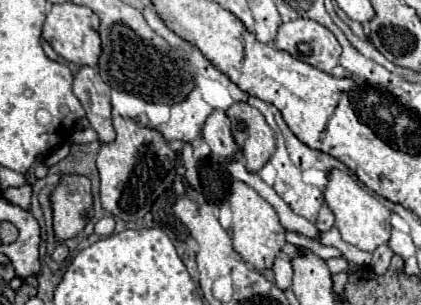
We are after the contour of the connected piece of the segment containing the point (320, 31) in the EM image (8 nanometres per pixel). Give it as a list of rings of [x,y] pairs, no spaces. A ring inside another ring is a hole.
[[[294,19],[282,23],[278,29],[278,37],[274,41],[276,49],[290,53],[292,57],[324,71],[332,73],[338,67],[338,59],[342,53],[340,43],[334,33],[324,29],[320,23],[312,19]]]

